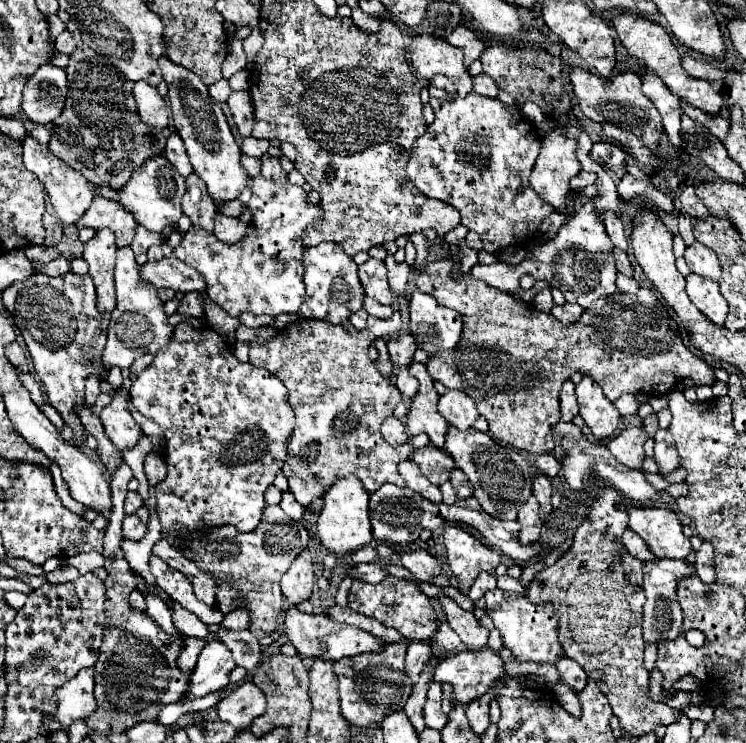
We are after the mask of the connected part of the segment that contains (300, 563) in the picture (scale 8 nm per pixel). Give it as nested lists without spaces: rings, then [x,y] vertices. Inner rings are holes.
[[[304,550],[288,568],[288,572],[282,576],[282,594],[288,598],[290,604],[298,606],[300,602],[308,600],[312,596],[316,582],[314,574],[314,562],[308,550]]]

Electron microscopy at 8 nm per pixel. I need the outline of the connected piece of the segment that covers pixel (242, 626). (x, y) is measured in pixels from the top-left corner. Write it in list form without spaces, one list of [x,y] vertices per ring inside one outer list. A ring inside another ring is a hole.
[[[236,608],[232,614],[230,612],[226,614],[222,626],[230,628],[230,630],[246,630],[248,622],[250,622],[250,612],[246,612],[242,608]]]

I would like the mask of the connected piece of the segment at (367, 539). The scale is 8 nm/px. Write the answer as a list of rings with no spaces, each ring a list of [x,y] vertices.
[[[346,476],[328,490],[316,526],[320,542],[336,556],[352,554],[354,550],[372,542],[372,528],[368,518],[368,492],[362,488],[356,476]]]

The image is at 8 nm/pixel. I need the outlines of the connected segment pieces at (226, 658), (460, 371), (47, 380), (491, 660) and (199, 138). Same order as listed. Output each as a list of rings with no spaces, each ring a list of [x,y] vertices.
[[[208,642],[198,656],[198,664],[190,676],[188,692],[182,696],[182,702],[192,702],[206,694],[224,690],[230,684],[228,674],[234,670],[234,666],[236,664],[232,660],[232,654],[222,642]]]
[[[460,242],[458,248],[462,260],[458,274],[450,274],[452,260],[446,258],[426,264],[424,272],[416,280],[416,286],[422,292],[436,296],[438,304],[450,306],[452,310],[462,314],[464,320],[464,334],[460,346],[450,352],[434,354],[432,358],[428,358],[426,366],[428,374],[434,380],[442,382],[446,388],[466,392],[476,402],[478,412],[488,420],[488,428],[494,434],[494,438],[510,446],[528,450],[532,454],[552,452],[552,426],[560,422],[558,392],[562,382],[570,380],[574,372],[584,372],[592,380],[596,380],[612,402],[622,394],[666,394],[682,378],[694,378],[696,386],[716,382],[712,368],[682,344],[676,322],[670,318],[668,310],[652,290],[640,288],[636,294],[616,292],[608,296],[612,300],[606,300],[606,316],[592,314],[586,310],[576,324],[562,326],[552,314],[538,312],[532,304],[520,304],[512,294],[500,292],[498,288],[492,288],[482,280],[472,280],[468,276],[468,270],[478,262],[478,252],[472,250],[466,242]]]
[[[38,272],[30,276],[30,280],[18,282],[14,284],[14,288],[6,288],[2,298],[14,324],[24,336],[36,376],[46,388],[48,402],[64,418],[64,430],[60,430],[62,436],[66,438],[66,442],[80,446],[84,426],[80,424],[74,406],[84,402],[84,380],[90,374],[100,374],[102,378],[106,378],[100,356],[106,344],[106,328],[110,316],[98,312],[96,308],[92,278],[88,274],[78,276],[72,272],[52,278]]]
[[[490,648],[480,652],[464,650],[456,656],[448,656],[446,660],[440,660],[434,674],[438,682],[450,682],[454,686],[456,702],[470,702],[484,696],[502,676],[506,676],[504,662]]]
[[[166,56],[158,58],[158,66],[162,70],[164,82],[168,84],[168,100],[172,108],[174,126],[186,144],[194,172],[208,186],[208,192],[214,198],[214,202],[220,204],[238,198],[242,188],[248,184],[248,174],[240,166],[242,150],[234,140],[234,134],[226,122],[222,108],[210,100],[208,86],[204,86],[202,80],[188,68],[172,64],[172,60],[168,60]]]

